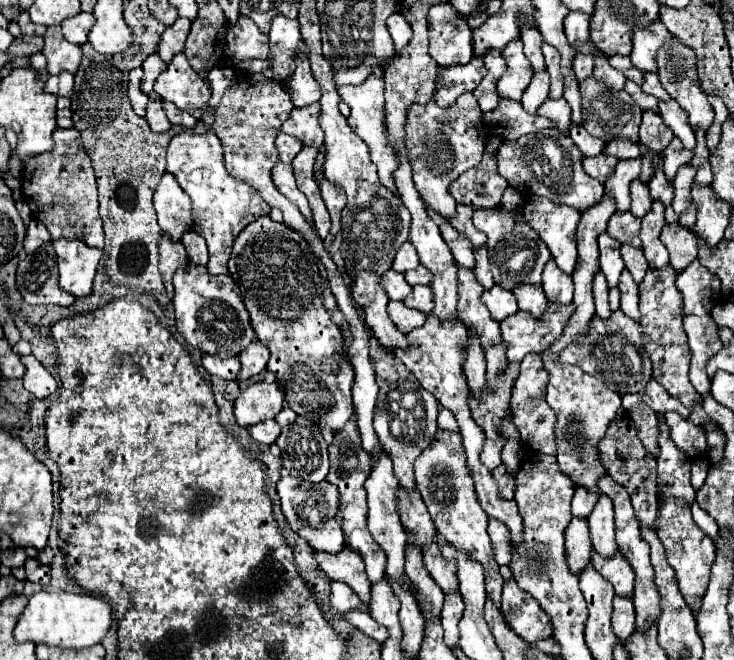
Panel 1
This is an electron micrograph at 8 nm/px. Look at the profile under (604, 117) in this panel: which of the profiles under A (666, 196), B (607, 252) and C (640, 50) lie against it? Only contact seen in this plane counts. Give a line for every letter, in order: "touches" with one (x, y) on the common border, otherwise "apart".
A: apart
B: apart
C: apart

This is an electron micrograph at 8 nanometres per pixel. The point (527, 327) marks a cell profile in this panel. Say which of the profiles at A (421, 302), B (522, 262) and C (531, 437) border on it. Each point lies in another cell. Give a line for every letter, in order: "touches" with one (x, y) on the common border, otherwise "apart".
A: apart
B: apart
C: touches (529, 354)

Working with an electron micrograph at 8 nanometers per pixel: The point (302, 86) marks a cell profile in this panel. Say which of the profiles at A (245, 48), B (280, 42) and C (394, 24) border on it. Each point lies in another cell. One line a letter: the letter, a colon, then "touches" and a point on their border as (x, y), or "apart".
A: apart
B: touches (295, 64)
C: apart

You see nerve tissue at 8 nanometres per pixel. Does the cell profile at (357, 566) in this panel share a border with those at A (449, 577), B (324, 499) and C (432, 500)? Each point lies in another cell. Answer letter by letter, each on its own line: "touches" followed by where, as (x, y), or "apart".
A: apart
B: touches (329, 552)
C: apart

